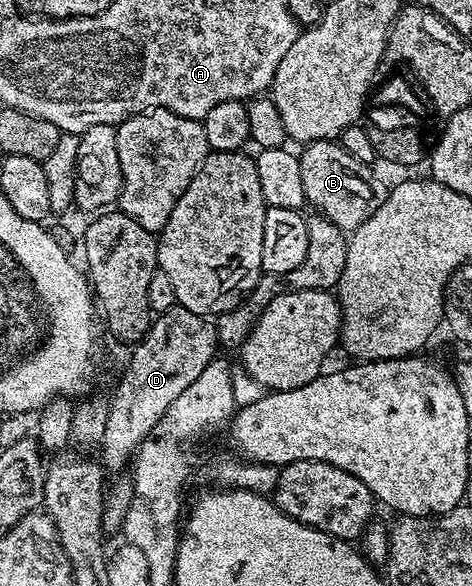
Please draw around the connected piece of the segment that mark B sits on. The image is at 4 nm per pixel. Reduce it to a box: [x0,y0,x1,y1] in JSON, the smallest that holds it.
[299,140,388,231]

